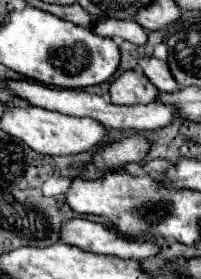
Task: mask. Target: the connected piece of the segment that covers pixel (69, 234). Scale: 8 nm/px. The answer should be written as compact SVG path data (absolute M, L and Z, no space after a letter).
M71 218L61 224L59 240L69 246L77 246L81 250L87 250L91 254L103 254L103 256L117 256L123 260L145 260L159 252L159 248L153 242L145 240L127 240L119 234L109 232L101 224L83 220L83 218Z

